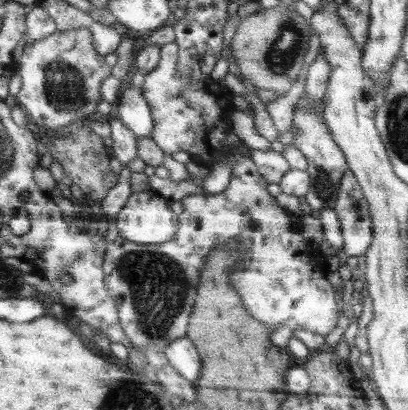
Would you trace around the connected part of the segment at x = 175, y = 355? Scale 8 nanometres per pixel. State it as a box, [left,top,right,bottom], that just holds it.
[163,337,201,384]

